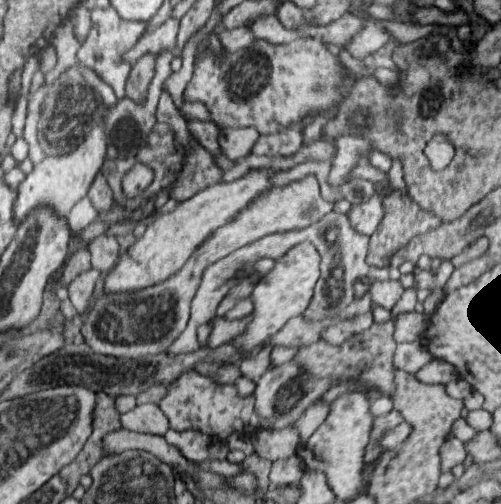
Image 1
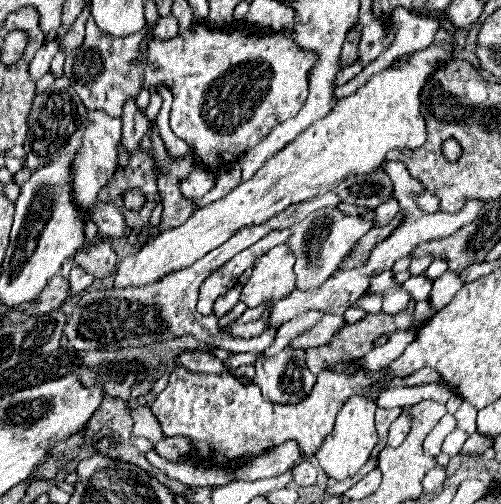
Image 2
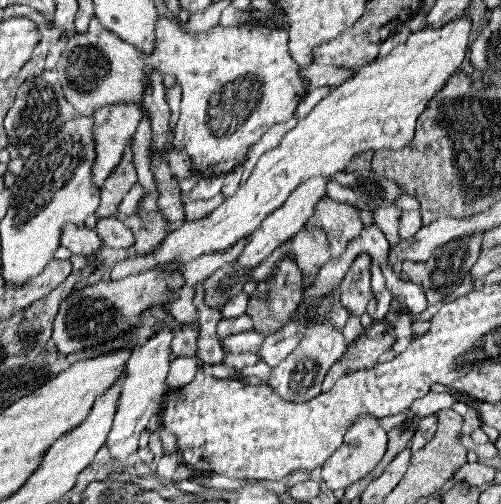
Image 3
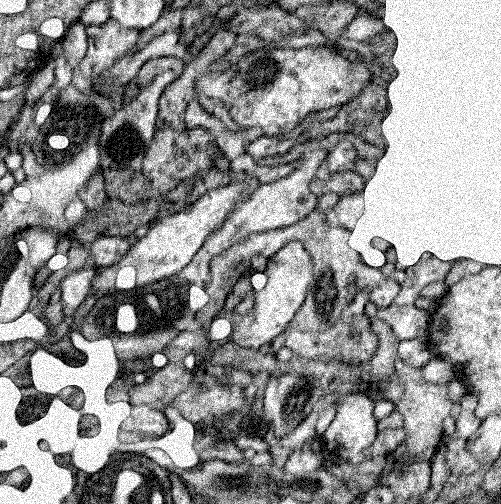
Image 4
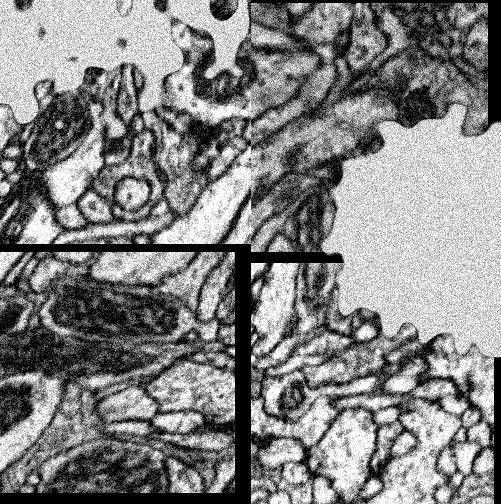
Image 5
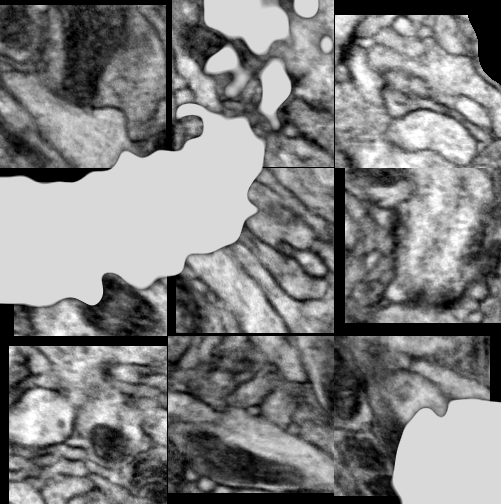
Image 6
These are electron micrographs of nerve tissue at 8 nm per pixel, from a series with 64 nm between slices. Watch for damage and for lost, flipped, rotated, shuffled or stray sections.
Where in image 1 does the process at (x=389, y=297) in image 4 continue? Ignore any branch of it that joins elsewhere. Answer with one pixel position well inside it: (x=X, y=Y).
(x=385, y=295)

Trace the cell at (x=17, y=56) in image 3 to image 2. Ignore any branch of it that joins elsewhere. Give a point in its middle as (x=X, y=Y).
(x=17, y=41)

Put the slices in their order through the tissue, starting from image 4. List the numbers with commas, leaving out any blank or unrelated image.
4, 1, 5, 2, 6, 3

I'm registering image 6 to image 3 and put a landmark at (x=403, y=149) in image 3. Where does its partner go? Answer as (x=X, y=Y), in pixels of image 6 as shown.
(x=122, y=116)

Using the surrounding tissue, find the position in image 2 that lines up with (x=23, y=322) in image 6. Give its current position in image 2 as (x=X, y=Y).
(x=219, y=20)

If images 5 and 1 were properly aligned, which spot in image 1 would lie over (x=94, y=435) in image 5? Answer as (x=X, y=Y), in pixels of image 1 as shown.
(x=129, y=446)

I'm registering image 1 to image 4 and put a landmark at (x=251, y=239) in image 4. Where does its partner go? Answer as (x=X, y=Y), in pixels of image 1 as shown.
(x=257, y=239)

